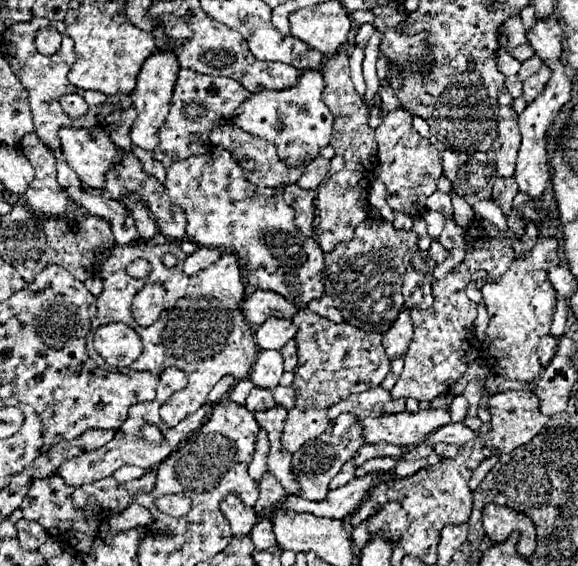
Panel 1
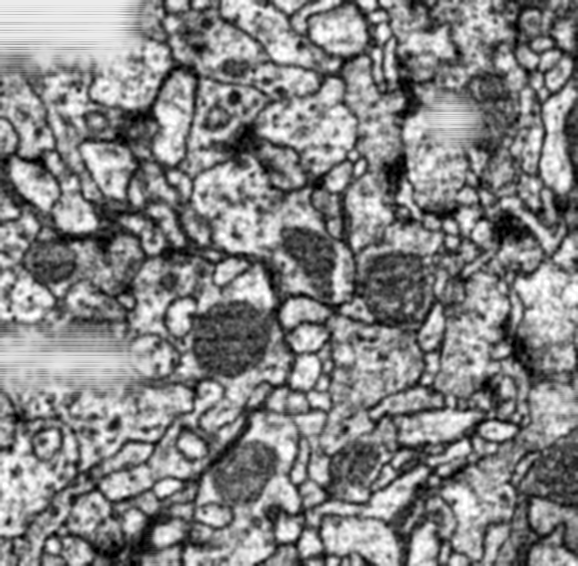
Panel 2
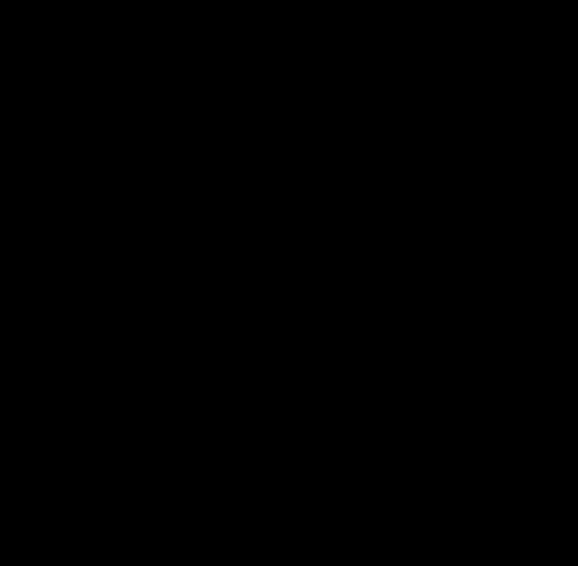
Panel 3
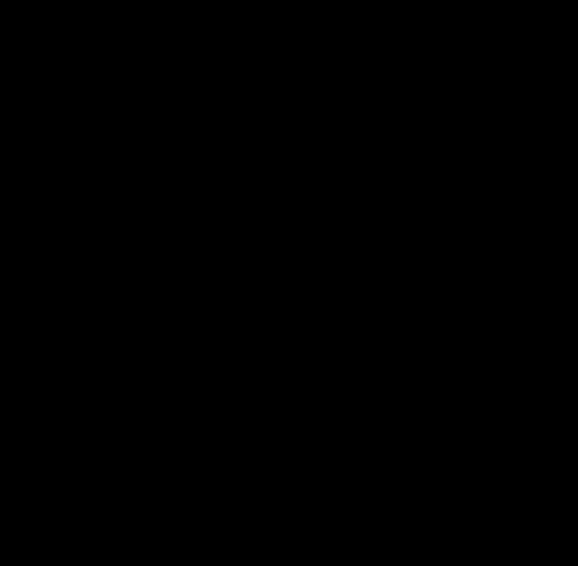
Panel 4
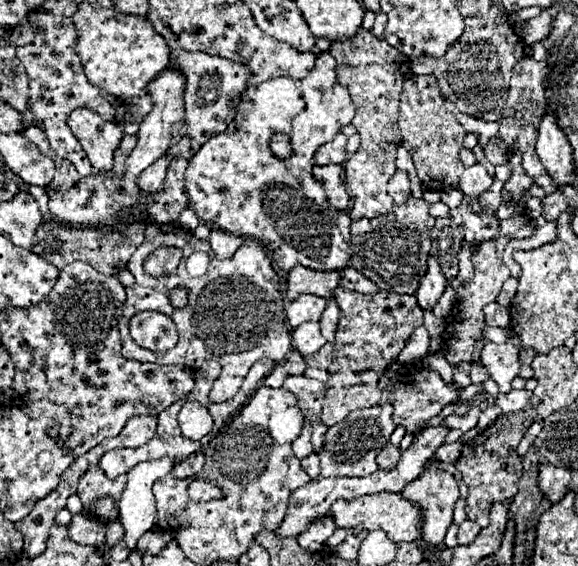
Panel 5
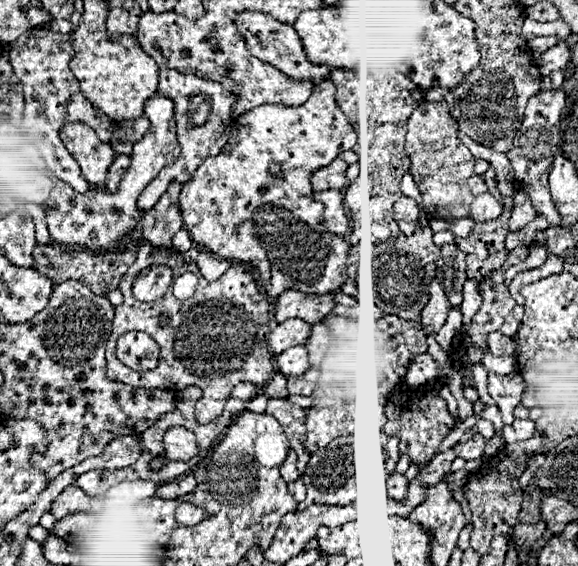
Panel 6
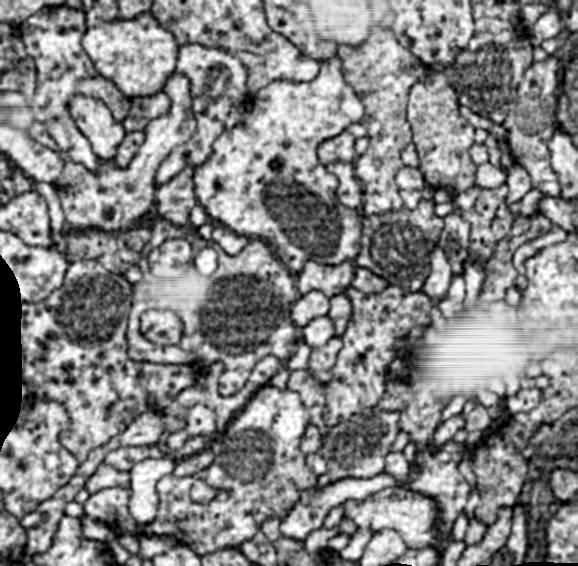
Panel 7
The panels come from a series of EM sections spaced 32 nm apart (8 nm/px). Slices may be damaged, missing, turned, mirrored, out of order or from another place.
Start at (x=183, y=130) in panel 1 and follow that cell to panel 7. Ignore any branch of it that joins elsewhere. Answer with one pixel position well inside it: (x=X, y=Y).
(x=218, y=81)

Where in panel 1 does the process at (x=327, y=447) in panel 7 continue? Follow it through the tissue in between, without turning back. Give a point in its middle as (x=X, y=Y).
(x=323, y=458)

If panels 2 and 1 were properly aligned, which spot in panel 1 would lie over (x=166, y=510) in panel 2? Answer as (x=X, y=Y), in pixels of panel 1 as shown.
(x=123, y=497)

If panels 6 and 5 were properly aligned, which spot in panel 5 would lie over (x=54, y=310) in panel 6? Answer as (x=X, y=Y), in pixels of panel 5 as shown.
(x=61, y=292)

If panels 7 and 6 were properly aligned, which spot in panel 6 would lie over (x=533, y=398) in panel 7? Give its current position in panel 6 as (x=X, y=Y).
(x=528, y=428)

